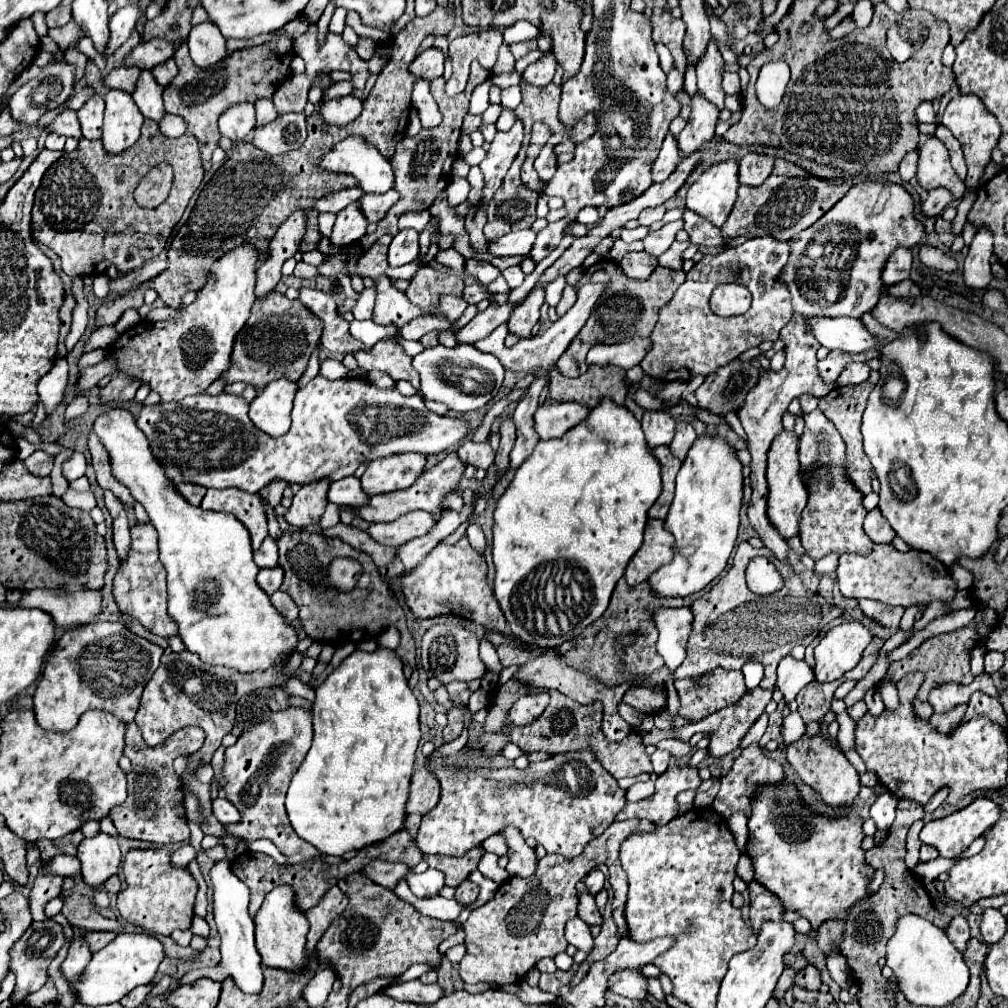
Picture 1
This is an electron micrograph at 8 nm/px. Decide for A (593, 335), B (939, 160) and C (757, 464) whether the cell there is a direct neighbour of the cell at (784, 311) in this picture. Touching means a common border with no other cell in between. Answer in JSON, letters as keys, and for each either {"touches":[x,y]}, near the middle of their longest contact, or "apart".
{"A":{"touches":[665,304]},"B":"apart","C":{"touches":[784,325]}}

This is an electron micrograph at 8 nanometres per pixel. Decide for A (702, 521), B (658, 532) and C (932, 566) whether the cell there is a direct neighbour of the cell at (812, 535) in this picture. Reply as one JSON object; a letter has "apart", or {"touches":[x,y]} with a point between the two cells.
{"A":"apart","B":"apart","C":{"touches":[859,554]}}

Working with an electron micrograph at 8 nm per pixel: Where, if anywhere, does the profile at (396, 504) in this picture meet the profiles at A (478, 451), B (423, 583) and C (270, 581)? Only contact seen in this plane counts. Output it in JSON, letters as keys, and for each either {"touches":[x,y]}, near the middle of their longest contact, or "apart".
{"A":{"touches":[460,458]},"B":"apart","C":"apart"}

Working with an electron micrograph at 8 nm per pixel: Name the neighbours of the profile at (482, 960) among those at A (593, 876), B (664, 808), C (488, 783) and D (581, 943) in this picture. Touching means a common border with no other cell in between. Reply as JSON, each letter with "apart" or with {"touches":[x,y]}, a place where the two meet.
{"A":{"touches":[588,872]},"B":{"touches":[636,818]},"C":{"touches":[584,847]},"D":{"touches":[564,928]}}

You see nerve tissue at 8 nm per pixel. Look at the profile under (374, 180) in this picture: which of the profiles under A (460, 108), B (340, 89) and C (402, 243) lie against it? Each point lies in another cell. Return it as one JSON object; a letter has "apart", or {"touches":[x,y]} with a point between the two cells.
{"A":{"touches":[393,171]},"B":"apart","C":"apart"}

